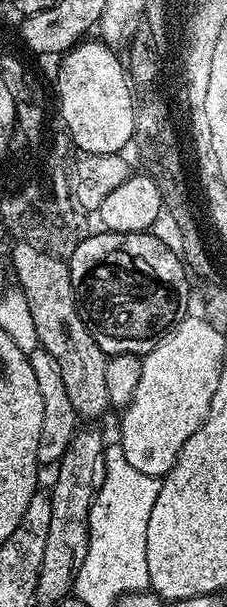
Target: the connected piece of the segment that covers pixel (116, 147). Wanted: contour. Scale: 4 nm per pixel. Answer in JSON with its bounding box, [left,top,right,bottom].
[59,40,137,154]

